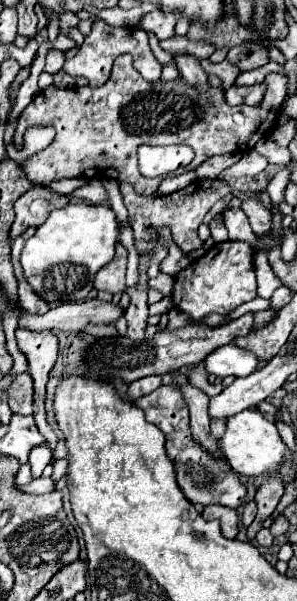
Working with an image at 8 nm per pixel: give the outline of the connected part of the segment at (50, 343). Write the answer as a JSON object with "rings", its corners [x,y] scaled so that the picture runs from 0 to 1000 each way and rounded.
{"rings":[[[57,546],[57,569],[71,586],[98,599],[98,622],[118,636],[118,679],[111,679],[111,696],[125,702],[131,719],[158,729],[158,742],[178,749],[192,742],[192,725],[178,712],[152,699],[152,639],[165,616],[178,612],[192,599],[192,559],[165,549],[145,552],[111,552],[91,546]]]}

